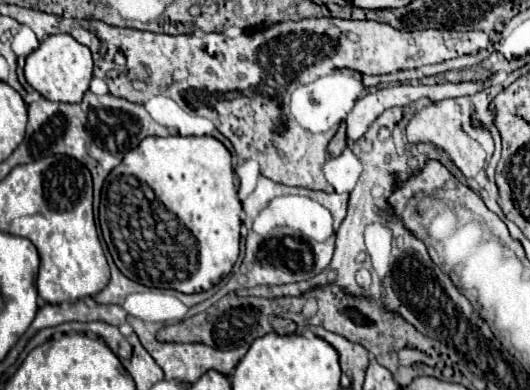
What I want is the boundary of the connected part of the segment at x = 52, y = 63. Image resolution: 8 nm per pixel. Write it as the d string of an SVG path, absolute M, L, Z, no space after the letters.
M68 33L50 35L48 39L40 41L40 47L32 51L32 55L26 57L24 73L26 73L26 81L48 101L80 103L92 79L92 55L88 47L78 43Z

